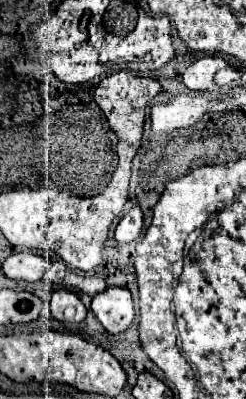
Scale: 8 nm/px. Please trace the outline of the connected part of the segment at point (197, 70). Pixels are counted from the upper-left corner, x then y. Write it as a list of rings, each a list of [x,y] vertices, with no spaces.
[[[221,57],[197,59],[183,73],[183,83],[193,93],[215,93],[217,87],[213,83],[213,75],[225,67],[227,67],[227,61]]]

